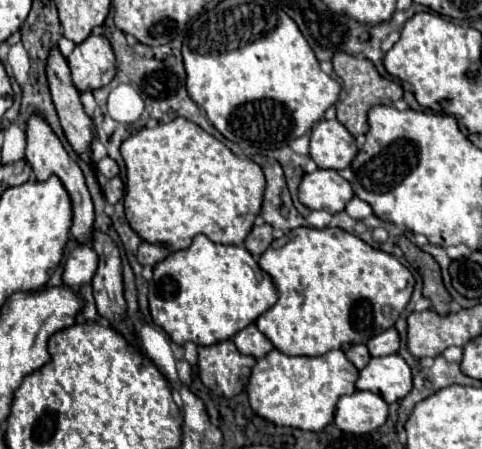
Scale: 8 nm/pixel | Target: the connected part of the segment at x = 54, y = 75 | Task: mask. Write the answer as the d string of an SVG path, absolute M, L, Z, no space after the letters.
M56 47L54 51L50 51L46 61L46 79L68 143L84 161L92 161L90 159L90 141L94 137L90 129L92 119L84 113L84 107L80 103L80 93L74 89L70 79L70 69L66 65L66 59Z

